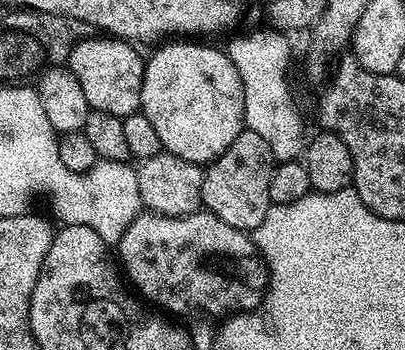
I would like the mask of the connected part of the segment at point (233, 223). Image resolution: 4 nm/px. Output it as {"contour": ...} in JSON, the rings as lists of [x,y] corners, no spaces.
{"contour":[[[243,128],[228,151],[205,166],[202,175],[202,205],[214,213],[228,227],[243,231],[253,231],[264,223],[264,215],[271,207],[270,188],[276,168],[276,158],[272,147],[256,135],[256,131]]]}

